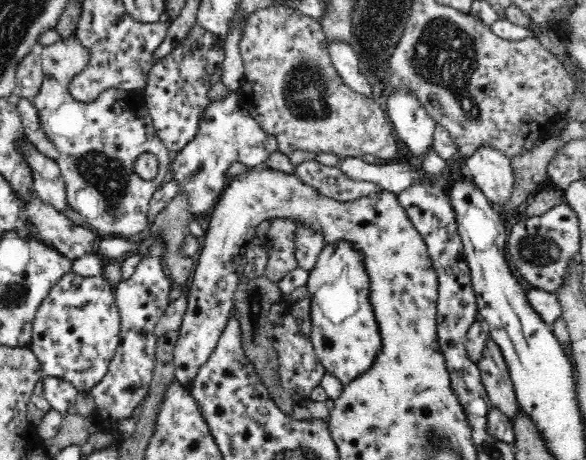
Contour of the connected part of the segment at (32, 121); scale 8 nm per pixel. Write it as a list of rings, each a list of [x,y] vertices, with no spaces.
[[[20,98],[16,106],[24,129],[27,132],[28,141],[31,145],[37,149],[37,152],[53,161],[59,158],[59,151],[49,140],[47,132],[44,131],[41,119],[39,118],[39,113],[35,108],[35,104],[33,104],[33,100],[30,100],[29,98]]]

